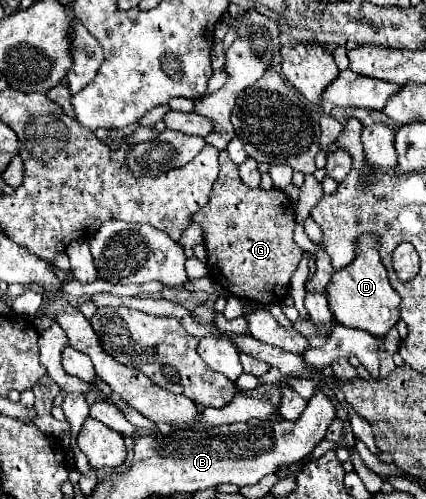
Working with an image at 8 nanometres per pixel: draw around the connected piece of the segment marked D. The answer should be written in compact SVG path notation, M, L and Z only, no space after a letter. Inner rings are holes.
M361 235L355 243L355 259L343 267L343 269L337 269L333 279L329 281L329 285L325 287L325 297L329 301L329 309L335 317L335 321L339 325L345 325L345 327L353 327L353 329L361 329L361 331L367 331L375 337L383 337L397 321L399 321L399 293L391 287L389 279L387 279L387 273L385 273L385 267L381 263L381 255L379 255L379 249L381 249L381 241L379 241L379 235Z

